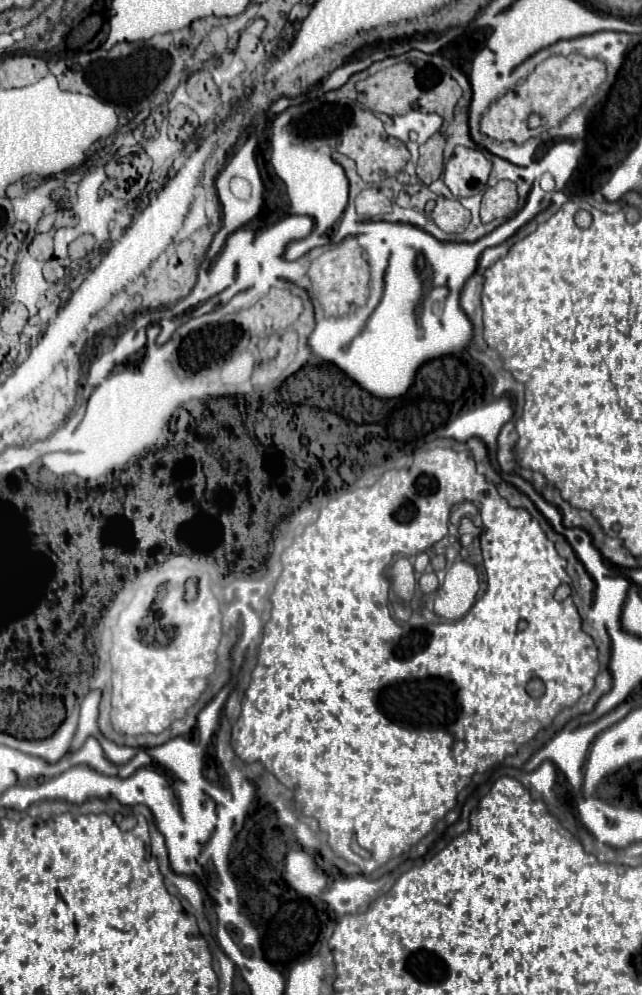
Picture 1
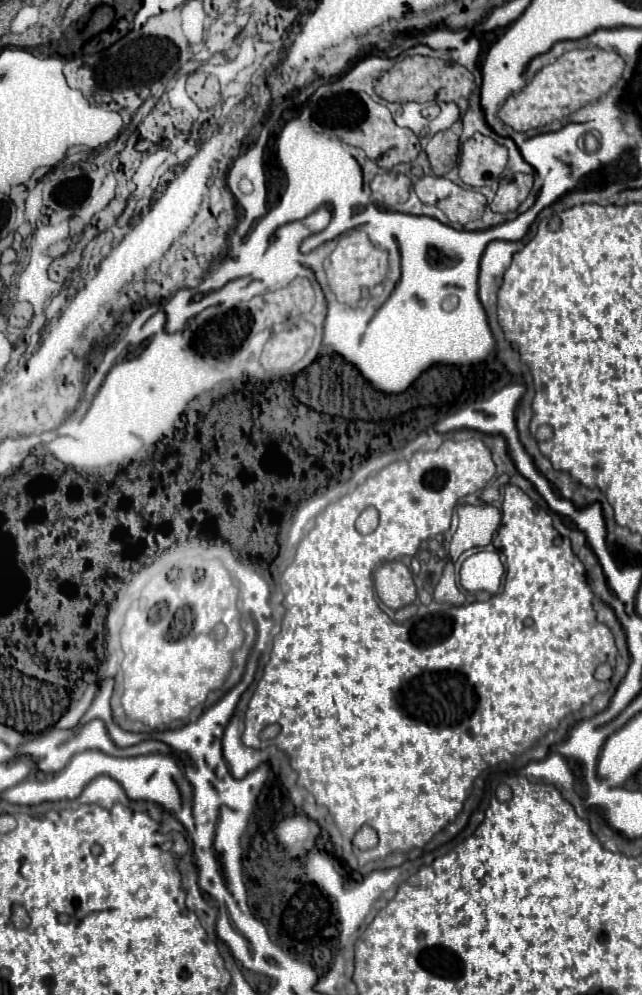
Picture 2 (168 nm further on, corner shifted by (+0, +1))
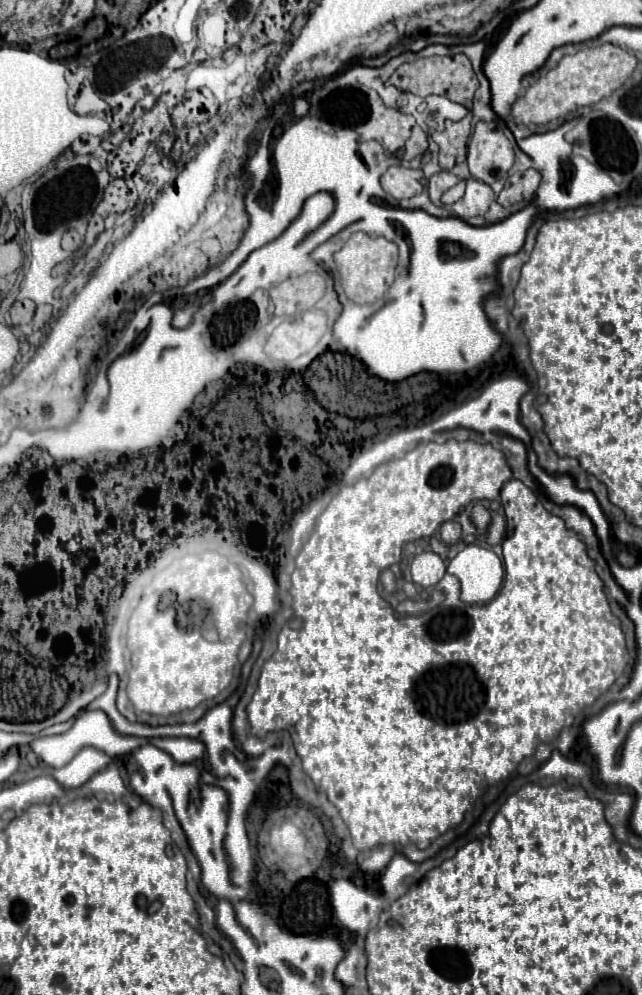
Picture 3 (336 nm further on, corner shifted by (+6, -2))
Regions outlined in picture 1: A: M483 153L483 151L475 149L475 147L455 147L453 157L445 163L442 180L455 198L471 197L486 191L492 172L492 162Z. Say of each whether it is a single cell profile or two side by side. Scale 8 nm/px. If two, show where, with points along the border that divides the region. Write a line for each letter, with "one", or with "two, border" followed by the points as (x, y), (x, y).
A: one

